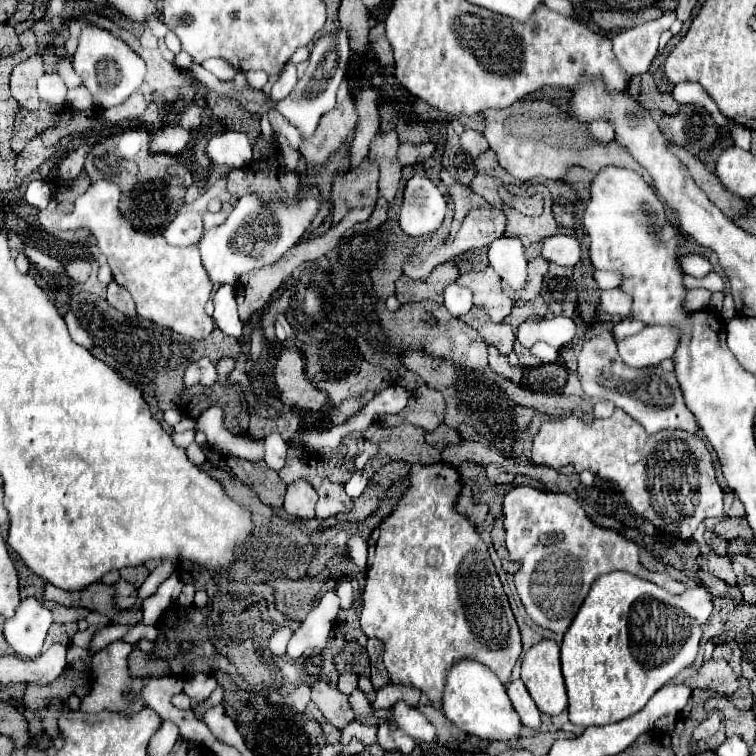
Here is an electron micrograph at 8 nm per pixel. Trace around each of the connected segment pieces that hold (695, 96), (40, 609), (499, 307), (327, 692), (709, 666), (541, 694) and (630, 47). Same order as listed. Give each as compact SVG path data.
M682 82L676 84L674 88L674 100L678 104L692 104L692 106L700 106L706 108L708 114L712 116L720 116L720 110L716 108L716 104L712 102L712 98L702 90L702 86L698 86L696 82Z
M26 598L16 608L14 618L4 624L4 638L22 658L40 656L48 628L52 626L52 612L36 598Z
M486 268L484 272L466 272L456 282L474 292L474 304L484 308L494 322L502 322L510 314L514 300L502 292L500 278L492 268Z
M318 680L312 686L312 702L322 710L324 718L340 730L354 720L354 712L348 704L348 696L342 694L336 686L326 684L324 680Z
M706 660L698 674L690 680L692 688L712 690L720 696L732 696L738 688L738 676L732 672L726 660Z
M552 638L540 640L524 654L520 678L540 712L556 716L568 708L560 670L560 646Z
M666 12L658 20L646 22L642 26L634 26L630 30L618 32L612 36L614 54L626 74L636 76L648 72L656 52L658 52L658 38L670 24L676 20L676 12Z

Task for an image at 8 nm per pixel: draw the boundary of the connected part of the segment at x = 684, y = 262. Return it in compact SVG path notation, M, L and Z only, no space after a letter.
M700 254L678 256L678 264L680 264L682 274L694 276L694 278L704 278L704 276L708 276L714 270L714 266L710 264L710 260L704 258L704 256L700 256Z

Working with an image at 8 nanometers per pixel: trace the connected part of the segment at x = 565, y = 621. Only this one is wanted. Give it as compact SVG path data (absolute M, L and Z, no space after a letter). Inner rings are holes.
M514 486L506 498L504 498L504 524L506 524L506 548L510 552L510 558L520 562L520 570L514 574L514 584L520 596L520 602L526 608L526 614L542 628L548 628L552 632L560 632L564 634L568 630L568 626L572 624L580 604L584 602L590 586L594 584L594 580L602 574L614 572L614 570L624 570L630 572L638 578L646 578L650 582L656 582L660 588L668 590L670 594L682 594L686 590L686 586L682 582L672 580L668 574L658 574L658 572L650 572L646 570L640 560L638 560L638 546L630 540L626 540L622 534L618 534L616 530L606 530L596 526L586 512L582 510L582 506L570 498L568 494L554 494L554 492L542 492L536 490L532 486ZM602 558L602 566L592 566L592 560L600 560Z

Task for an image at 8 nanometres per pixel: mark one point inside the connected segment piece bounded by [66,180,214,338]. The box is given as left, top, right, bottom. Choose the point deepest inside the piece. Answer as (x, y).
(170, 287)

